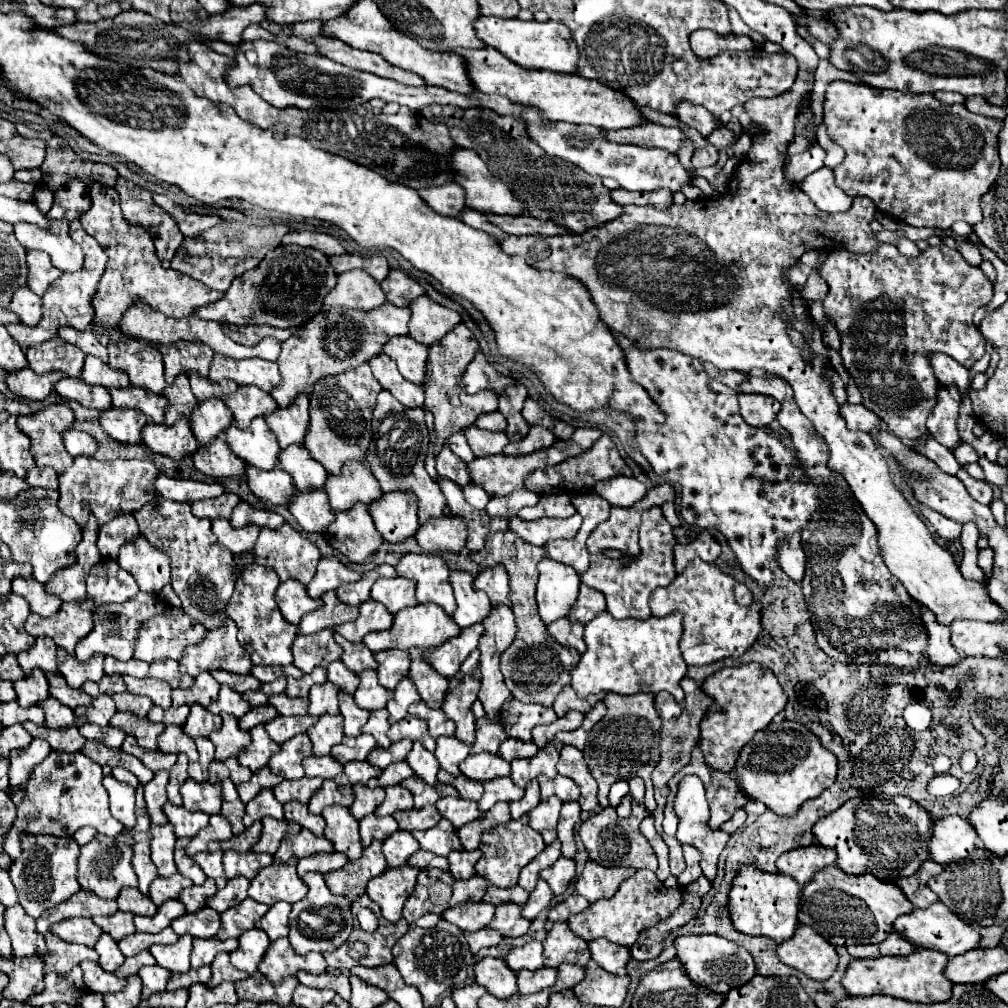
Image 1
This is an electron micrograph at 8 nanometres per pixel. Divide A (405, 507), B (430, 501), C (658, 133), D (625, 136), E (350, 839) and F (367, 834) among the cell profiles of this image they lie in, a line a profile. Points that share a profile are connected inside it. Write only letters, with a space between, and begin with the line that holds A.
A
B
C D
E
F

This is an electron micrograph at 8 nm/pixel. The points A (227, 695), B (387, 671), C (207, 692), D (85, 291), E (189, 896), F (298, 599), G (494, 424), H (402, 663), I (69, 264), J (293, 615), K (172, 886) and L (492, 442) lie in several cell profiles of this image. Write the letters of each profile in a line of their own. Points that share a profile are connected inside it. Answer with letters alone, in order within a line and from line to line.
A
B H
C
D
E
F J
G
I
K
L

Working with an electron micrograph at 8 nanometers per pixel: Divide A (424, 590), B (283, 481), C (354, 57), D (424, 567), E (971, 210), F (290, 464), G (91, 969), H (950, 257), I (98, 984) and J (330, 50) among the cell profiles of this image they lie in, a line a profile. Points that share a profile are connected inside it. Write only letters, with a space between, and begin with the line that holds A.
A D
B
C J
E
F
G I
H

